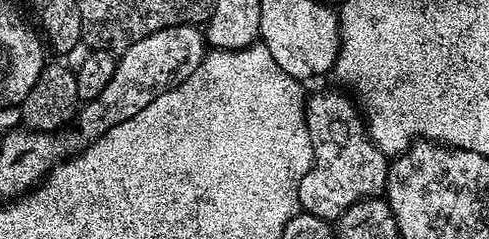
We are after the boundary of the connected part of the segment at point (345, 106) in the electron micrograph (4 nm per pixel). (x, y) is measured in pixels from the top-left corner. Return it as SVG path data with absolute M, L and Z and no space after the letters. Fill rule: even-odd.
M316 91L313 95L311 92L304 105L304 120L315 143L312 149L312 168L306 177L302 177L302 185L298 189L300 211L329 221L335 221L339 215L346 213L346 209L350 209L350 205L358 201L383 196L388 185L389 156L372 144L357 104L347 94L344 95L339 95L336 91Z

